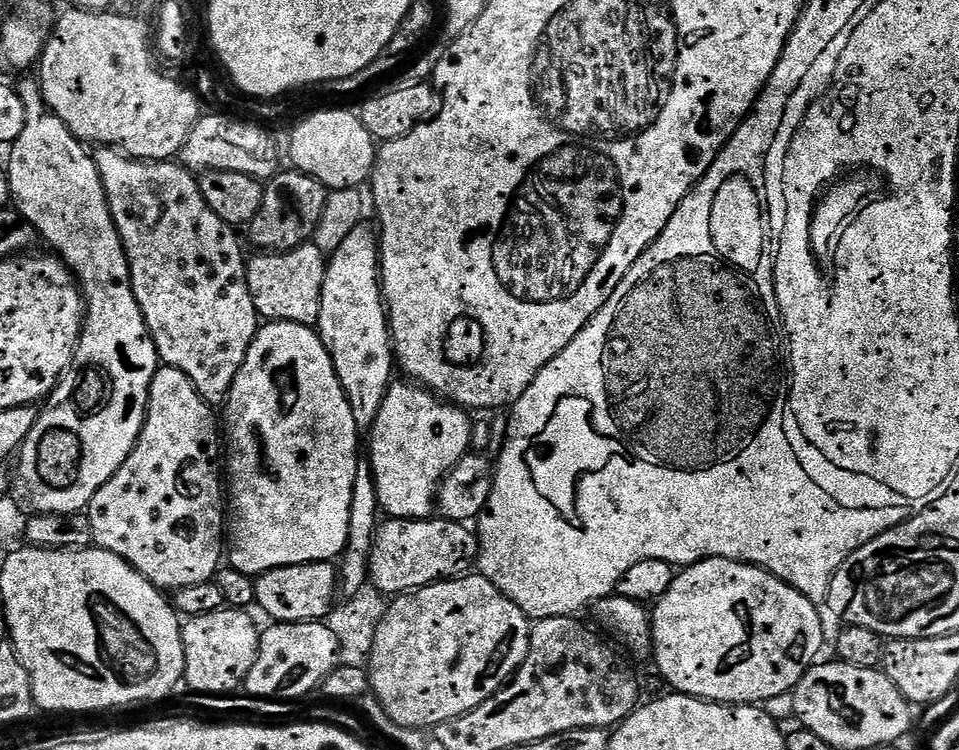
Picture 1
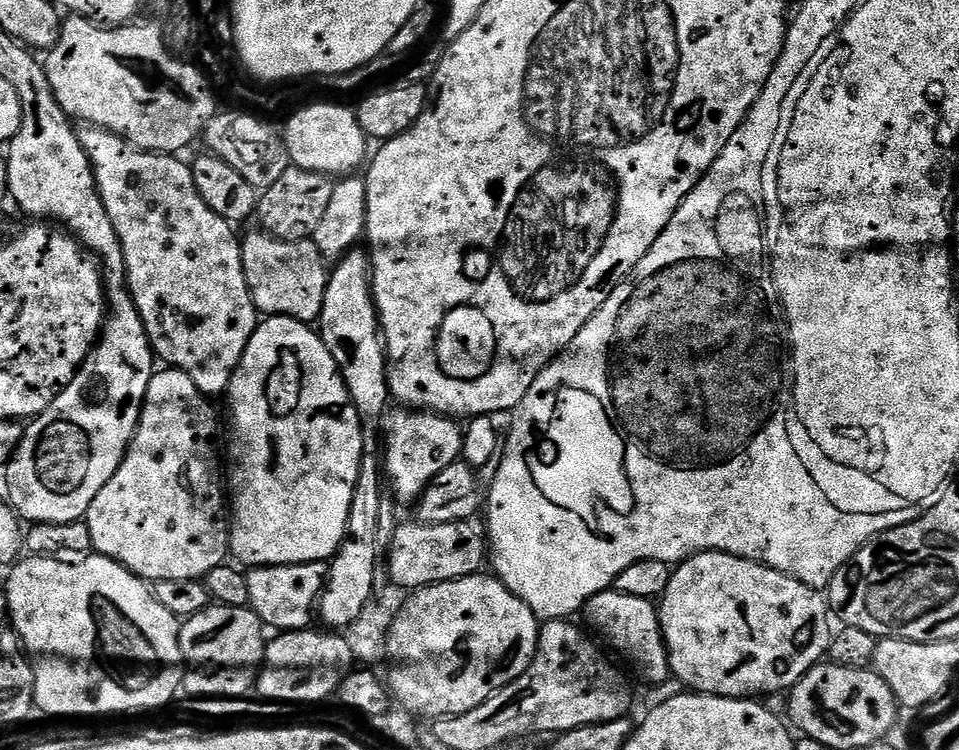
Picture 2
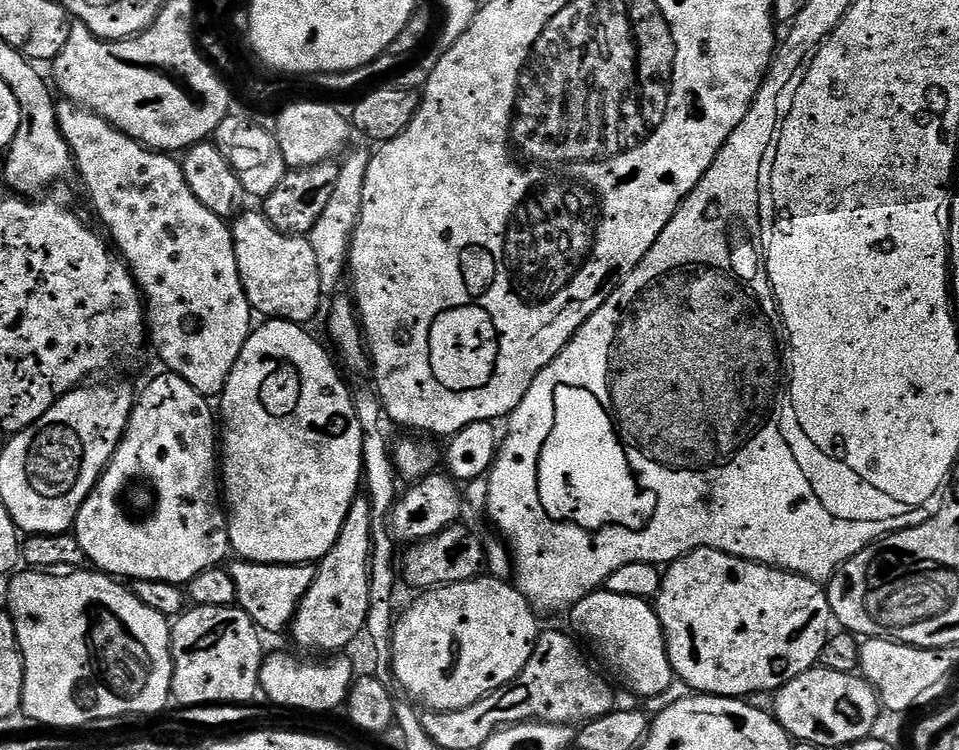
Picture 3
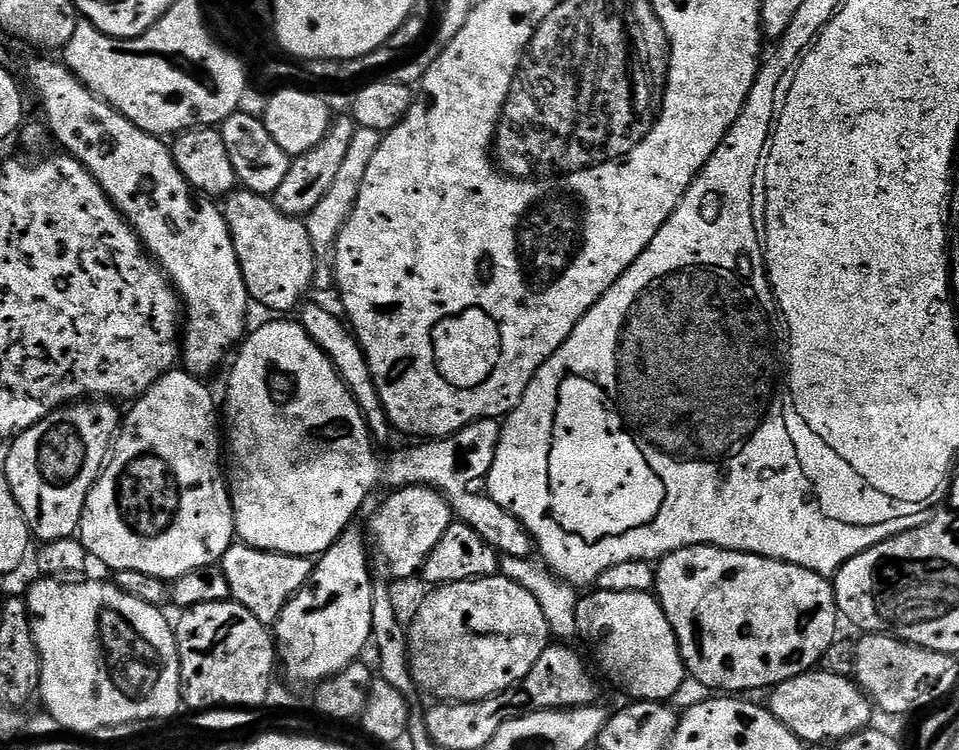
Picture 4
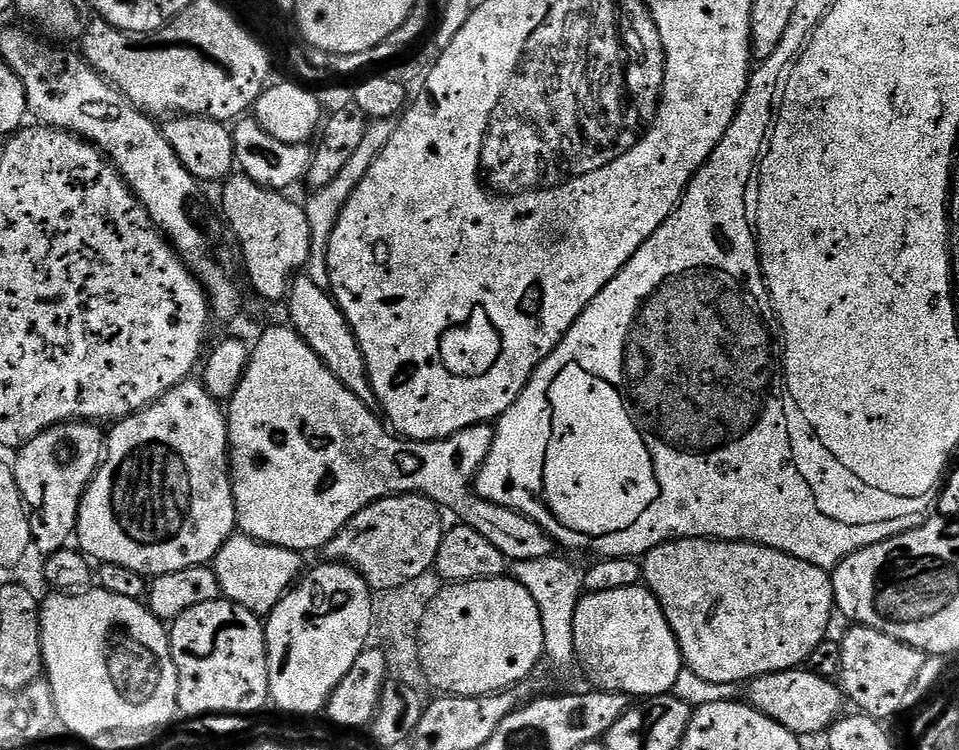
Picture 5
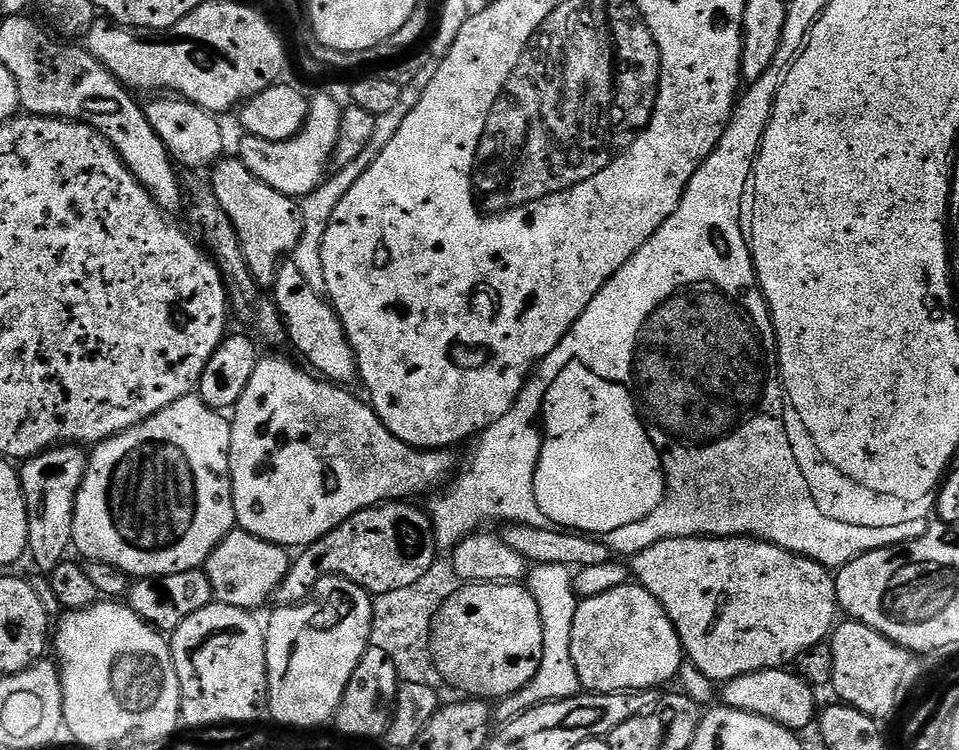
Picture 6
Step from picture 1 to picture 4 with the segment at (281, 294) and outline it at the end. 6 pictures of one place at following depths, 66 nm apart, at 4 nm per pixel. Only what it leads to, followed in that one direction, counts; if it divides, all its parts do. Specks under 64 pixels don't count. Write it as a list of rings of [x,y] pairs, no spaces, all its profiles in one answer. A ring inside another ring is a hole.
[[[237,190],[227,197],[223,201],[222,211],[249,297],[255,303],[257,300],[262,307],[269,308],[272,314],[295,313],[305,299],[303,296],[313,291],[316,279],[318,261],[307,223],[278,210],[269,197],[247,190]]]

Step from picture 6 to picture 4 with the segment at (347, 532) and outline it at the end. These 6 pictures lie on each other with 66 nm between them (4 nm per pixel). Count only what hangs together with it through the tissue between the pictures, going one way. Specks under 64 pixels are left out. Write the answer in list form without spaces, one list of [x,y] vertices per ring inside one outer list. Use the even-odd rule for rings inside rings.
[[[412,484],[408,488],[397,488],[384,500],[384,505],[372,516],[372,521],[366,527],[367,535],[373,549],[380,551],[382,559],[388,563],[388,572],[391,579],[402,580],[419,577],[424,570],[426,558],[438,546],[442,534],[454,523],[454,513],[448,504],[448,500],[437,492],[435,488],[425,488],[423,484]]]

